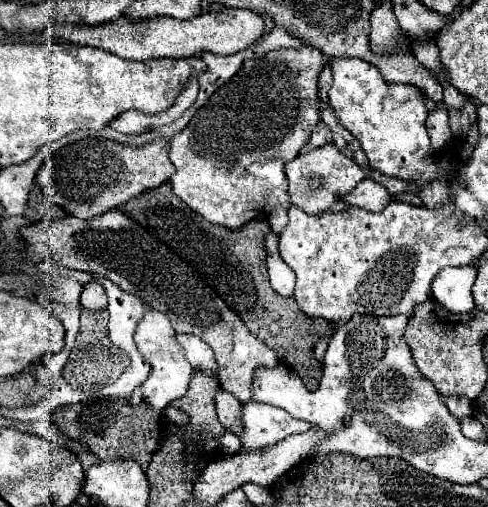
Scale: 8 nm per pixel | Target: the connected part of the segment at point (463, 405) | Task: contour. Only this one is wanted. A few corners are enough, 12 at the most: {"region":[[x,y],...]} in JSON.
{"region":[[452,397],[444,401],[450,413],[460,421],[472,411],[470,399]]}

